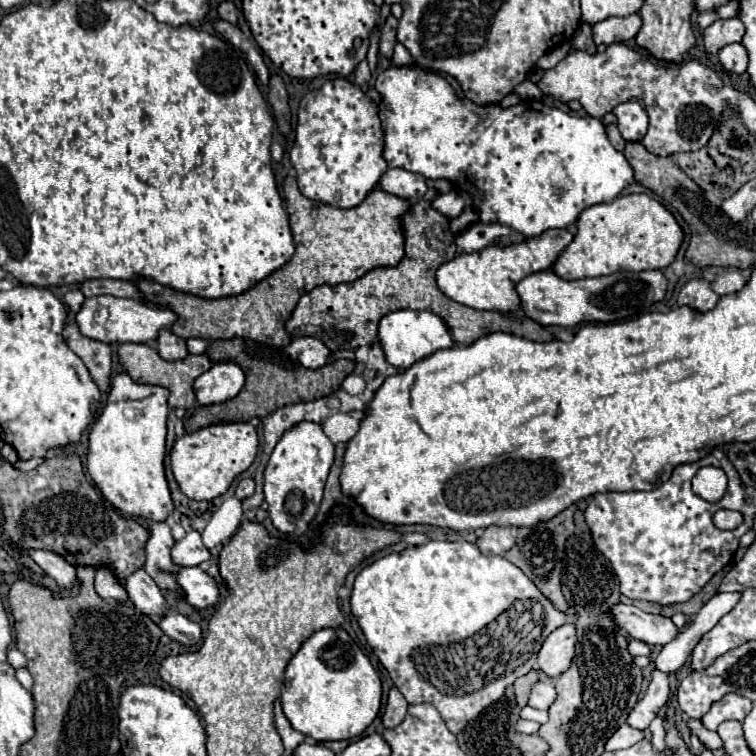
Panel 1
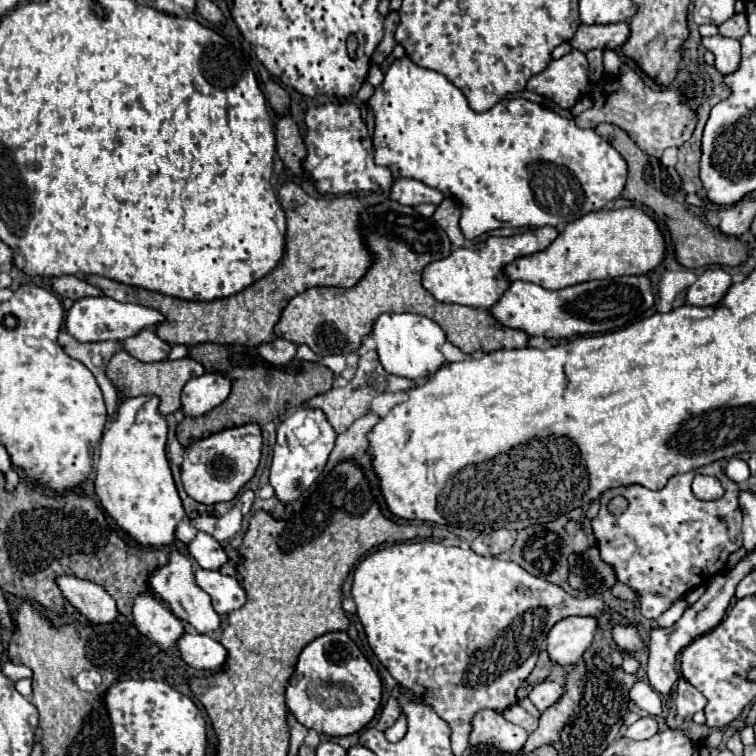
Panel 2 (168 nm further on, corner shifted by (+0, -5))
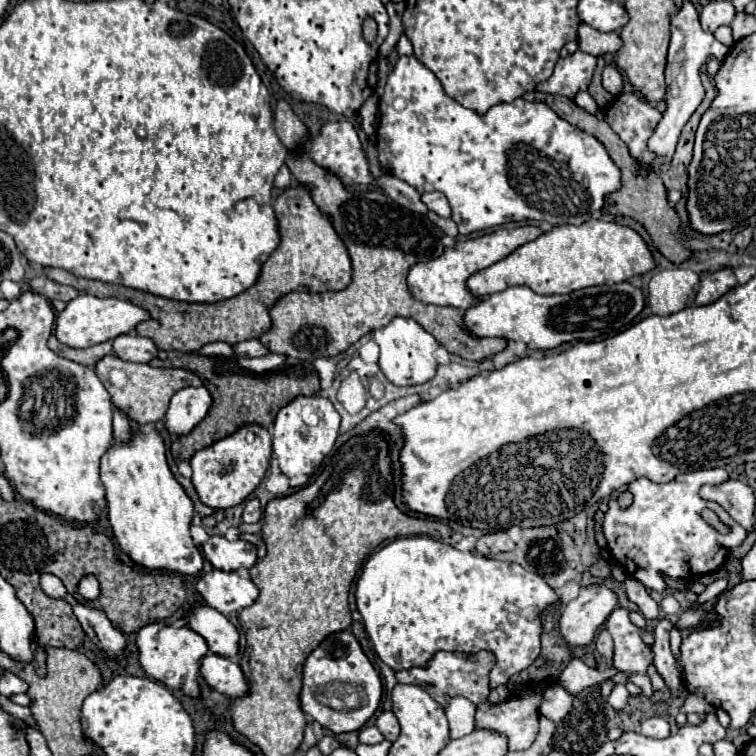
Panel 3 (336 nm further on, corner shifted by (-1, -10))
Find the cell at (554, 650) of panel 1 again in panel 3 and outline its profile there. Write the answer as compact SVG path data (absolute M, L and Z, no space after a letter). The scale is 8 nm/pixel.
M582 584L578 598L566 604L560 618L560 632L568 646L590 644L616 604L618 596L610 588L602 584Z

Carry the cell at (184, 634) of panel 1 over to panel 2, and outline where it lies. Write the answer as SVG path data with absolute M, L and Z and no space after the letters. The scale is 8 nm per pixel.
M185 631L177 641L177 649L181 653L181 659L195 669L219 671L225 665L227 657L227 651L219 641L195 631Z

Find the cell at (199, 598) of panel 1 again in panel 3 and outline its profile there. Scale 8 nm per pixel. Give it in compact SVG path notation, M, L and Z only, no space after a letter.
M212 570L198 580L196 588L206 604L224 616L240 612L258 598L256 584L250 578L242 578L238 572Z

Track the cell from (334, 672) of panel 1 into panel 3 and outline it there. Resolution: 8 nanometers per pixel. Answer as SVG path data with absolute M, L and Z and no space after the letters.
M350 630L330 634L304 664L304 686L300 694L302 710L334 734L360 730L376 712L384 691L379 673L374 670L358 640Z

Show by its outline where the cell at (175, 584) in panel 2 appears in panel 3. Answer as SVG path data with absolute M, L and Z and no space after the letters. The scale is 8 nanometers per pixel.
M200 606L188 618L188 628L198 632L206 642L212 654L232 658L238 654L240 634L236 626L218 610L210 606Z

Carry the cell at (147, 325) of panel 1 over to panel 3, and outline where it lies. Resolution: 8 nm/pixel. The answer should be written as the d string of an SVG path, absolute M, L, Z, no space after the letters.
M82 292L56 316L54 334L62 344L70 348L88 348L106 340L114 340L120 334L128 334L136 328L136 324L144 320L148 320L148 312L132 302L124 302L118 298L96 298Z

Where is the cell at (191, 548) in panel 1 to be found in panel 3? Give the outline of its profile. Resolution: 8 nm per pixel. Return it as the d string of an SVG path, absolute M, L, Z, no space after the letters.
M210 536L202 546L204 558L218 570L242 570L252 568L258 558L258 548L244 540L226 540L224 536Z

